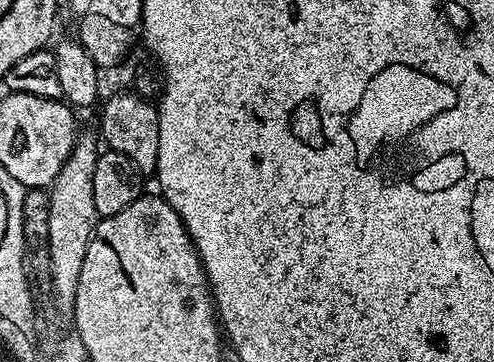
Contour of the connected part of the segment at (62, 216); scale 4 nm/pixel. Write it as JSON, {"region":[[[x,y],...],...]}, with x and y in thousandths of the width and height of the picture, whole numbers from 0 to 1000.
{"region":[[[174,362],[152,381],[142,431],[97,519],[97,655],[89,682],[101,691],[101,793],[109,801],[109,837],[119,865],[134,876],[148,873],[162,743],[170,743],[170,699],[178,699],[178,666],[188,655],[190,624],[202,602],[194,541],[186,536],[186,486],[194,481],[202,425],[202,384],[192,365],[190,373]]]}

